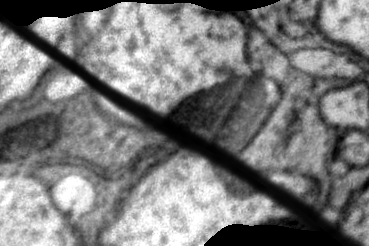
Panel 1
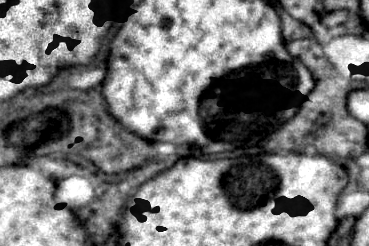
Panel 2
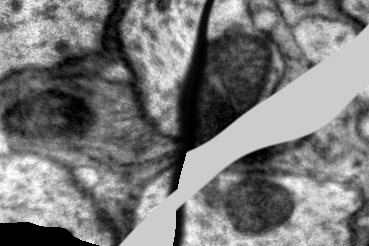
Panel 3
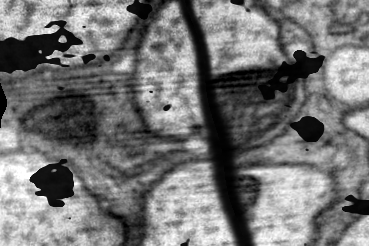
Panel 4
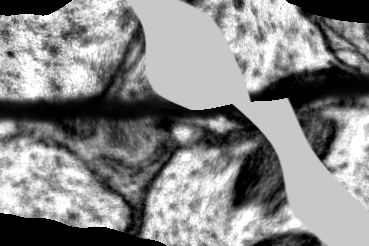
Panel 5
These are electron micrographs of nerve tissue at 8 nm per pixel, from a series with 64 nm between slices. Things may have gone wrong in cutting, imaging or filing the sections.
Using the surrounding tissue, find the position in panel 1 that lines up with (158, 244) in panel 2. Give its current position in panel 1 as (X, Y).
(161, 243)

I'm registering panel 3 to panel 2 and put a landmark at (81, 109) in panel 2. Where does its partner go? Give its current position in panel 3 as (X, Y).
(101, 104)

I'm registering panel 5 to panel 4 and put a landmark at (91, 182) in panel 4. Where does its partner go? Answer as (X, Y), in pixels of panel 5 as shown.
(91, 170)

